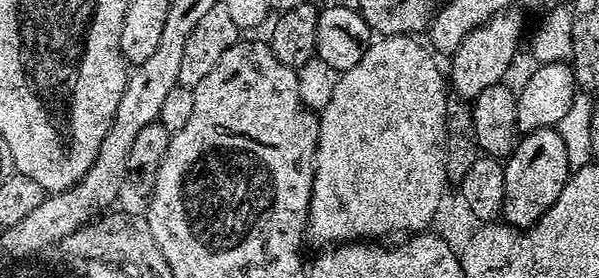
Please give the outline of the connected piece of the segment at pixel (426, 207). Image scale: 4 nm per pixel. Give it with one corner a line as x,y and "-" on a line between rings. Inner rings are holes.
413,35
388,36
378,38
366,49
364,58
352,66
352,70
341,73
336,82
332,98
320,111
318,121
318,149
314,155
314,185
310,191
310,210
306,222
306,234
309,243
322,244
318,246
337,246
347,242
357,241
359,238
386,238
393,232
406,232
402,234
418,234
429,229
436,214
442,193
447,191
446,179
446,101
448,99
448,84
444,79
444,72
438,69
431,53
417,44

